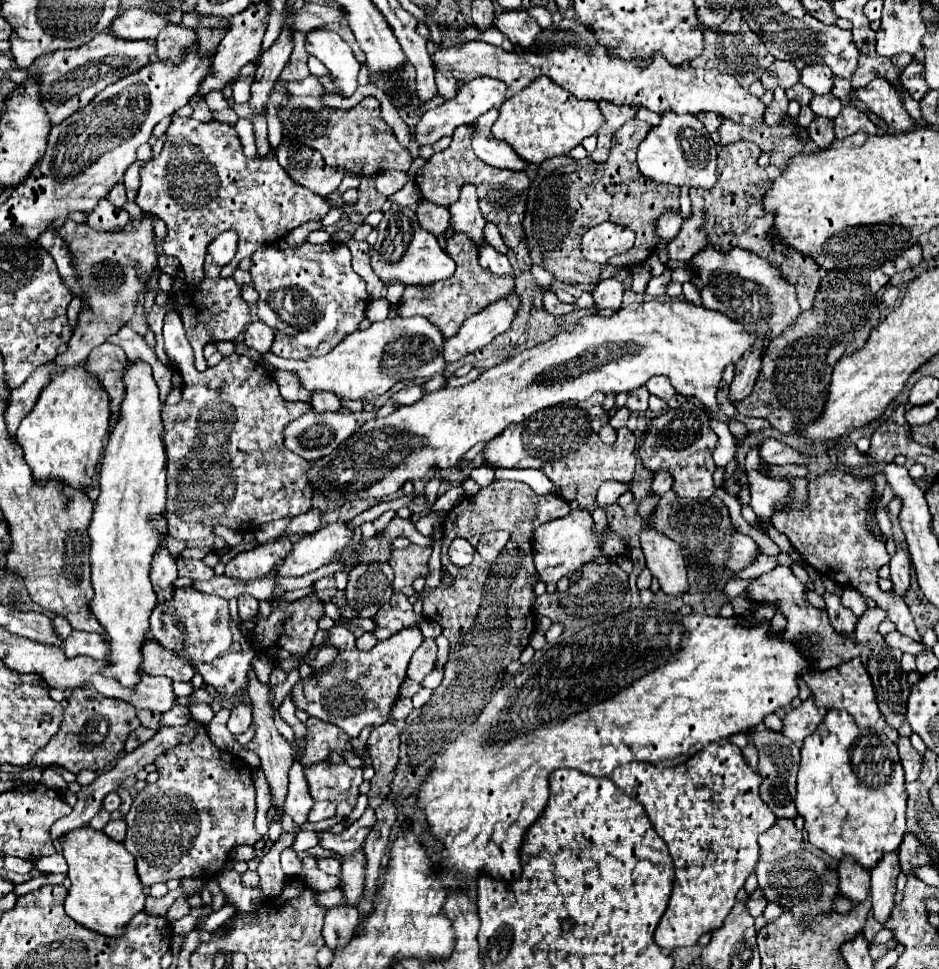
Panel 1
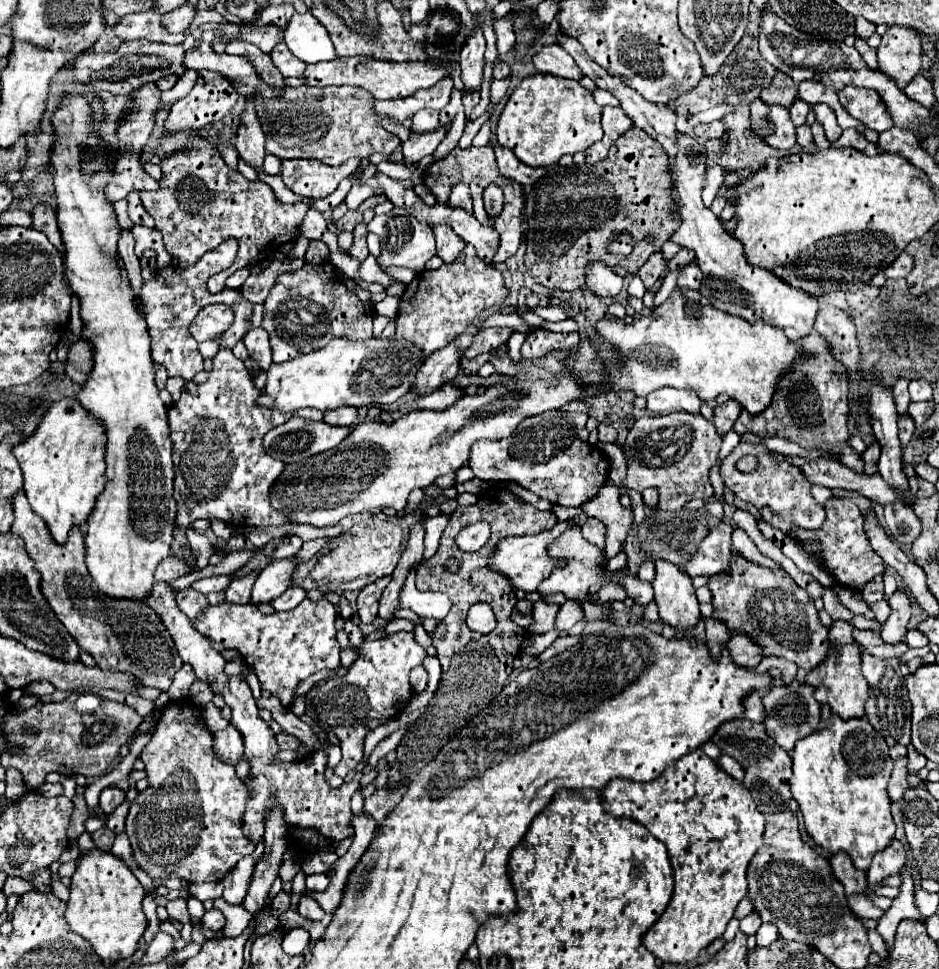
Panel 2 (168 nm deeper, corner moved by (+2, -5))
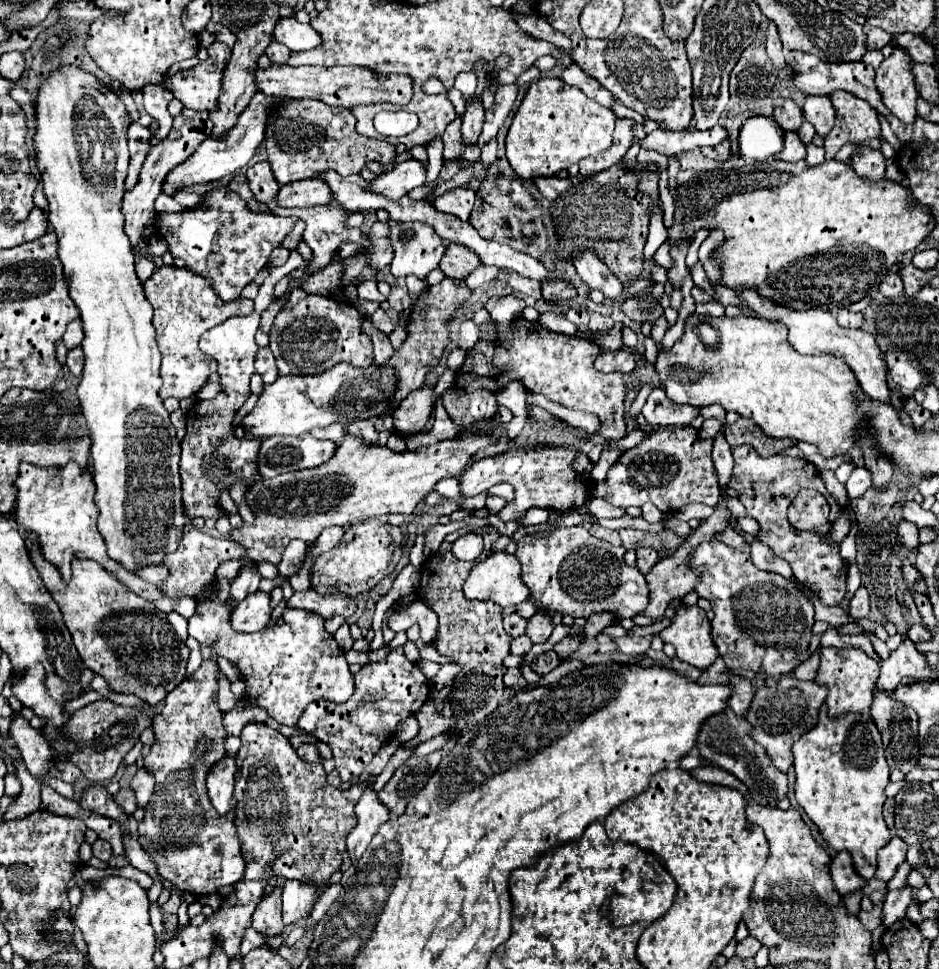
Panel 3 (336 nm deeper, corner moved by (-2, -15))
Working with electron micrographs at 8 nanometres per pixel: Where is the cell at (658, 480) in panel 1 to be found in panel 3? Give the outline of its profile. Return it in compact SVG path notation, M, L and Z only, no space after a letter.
M644 504L642 518L646 522L662 522L662 512L660 512L660 508L654 508L654 504Z

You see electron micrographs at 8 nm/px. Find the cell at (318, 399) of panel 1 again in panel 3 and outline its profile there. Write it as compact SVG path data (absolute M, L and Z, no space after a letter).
M358 420L354 424L348 424L344 428L346 434L356 434L356 436L362 436L366 442L378 442L378 434L376 434L376 428L370 420Z

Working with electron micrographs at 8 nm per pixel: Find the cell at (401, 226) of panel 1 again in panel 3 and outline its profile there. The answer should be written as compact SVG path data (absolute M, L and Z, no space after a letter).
M396 224L390 226L390 244L394 248L394 260L390 272L396 278L410 274L426 278L430 270L438 268L440 258L446 250L442 238L434 228L426 224Z

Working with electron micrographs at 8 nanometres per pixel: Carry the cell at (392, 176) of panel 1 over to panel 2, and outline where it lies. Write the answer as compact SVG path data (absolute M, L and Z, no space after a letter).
M354 184L354 186L350 188L350 192L348 192L344 204L348 206L348 210L356 210L356 208L358 208L366 198L370 198L370 196L374 196L372 188L362 186L362 184Z

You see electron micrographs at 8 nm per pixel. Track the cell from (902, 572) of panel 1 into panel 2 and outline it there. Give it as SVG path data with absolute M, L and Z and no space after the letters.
M896 590L888 602L892 606L892 614L890 614L888 622L884 624L880 636L886 644L900 644L900 642L904 642L906 632L908 632L906 624L910 620L910 612L912 612L910 598L902 590Z

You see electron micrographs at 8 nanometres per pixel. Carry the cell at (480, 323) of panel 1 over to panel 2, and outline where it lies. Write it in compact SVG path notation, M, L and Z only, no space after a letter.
M448 344L444 350L434 352L424 360L424 364L416 372L416 382L412 384L412 390L416 396L426 396L438 388L442 388L446 382L454 380L458 374L458 362L462 358L460 348L456 344Z

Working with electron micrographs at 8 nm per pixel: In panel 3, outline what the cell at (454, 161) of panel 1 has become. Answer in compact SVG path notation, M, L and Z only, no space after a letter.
M481 264L466 278L466 282L468 282L468 288L472 288L472 290L480 288L484 282L490 282L490 280L494 280L494 278L498 276L498 272L500 272L500 270L498 270L496 266L484 266Z

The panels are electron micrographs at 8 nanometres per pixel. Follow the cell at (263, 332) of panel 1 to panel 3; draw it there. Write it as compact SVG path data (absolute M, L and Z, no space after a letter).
M260 348L256 352L256 372L262 376L264 384L272 384L278 378L276 362L274 362L274 356L272 356L270 348Z

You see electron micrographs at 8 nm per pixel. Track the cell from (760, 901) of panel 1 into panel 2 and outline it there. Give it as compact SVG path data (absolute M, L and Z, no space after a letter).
M748 914L744 920L740 920L740 930L750 936L750 934L756 934L756 930L760 928L762 920L756 916L756 914Z

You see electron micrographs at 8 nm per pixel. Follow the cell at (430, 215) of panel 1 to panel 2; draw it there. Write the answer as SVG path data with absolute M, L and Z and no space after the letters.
M434 226L432 230L436 234L436 254L446 264L452 264L462 254L466 242L462 242L462 238L458 238L448 226Z

